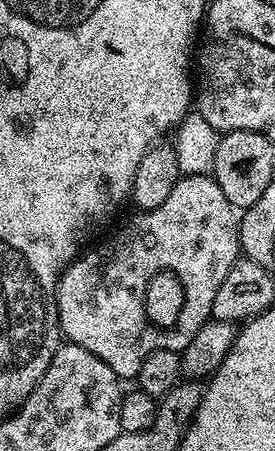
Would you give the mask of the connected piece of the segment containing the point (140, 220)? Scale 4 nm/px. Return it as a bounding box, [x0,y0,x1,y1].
[57,174,242,380]

